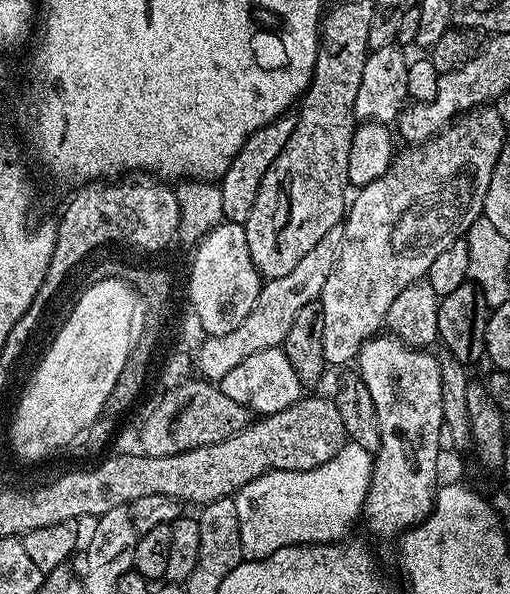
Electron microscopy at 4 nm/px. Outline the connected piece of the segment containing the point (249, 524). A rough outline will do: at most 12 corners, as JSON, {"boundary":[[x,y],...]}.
{"boundary":[[371,452],[269,471],[233,496],[246,559],[336,543],[359,522]]}

